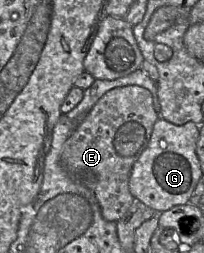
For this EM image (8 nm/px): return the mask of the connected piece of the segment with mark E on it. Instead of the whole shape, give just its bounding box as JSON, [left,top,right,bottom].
[61,85,160,221]

